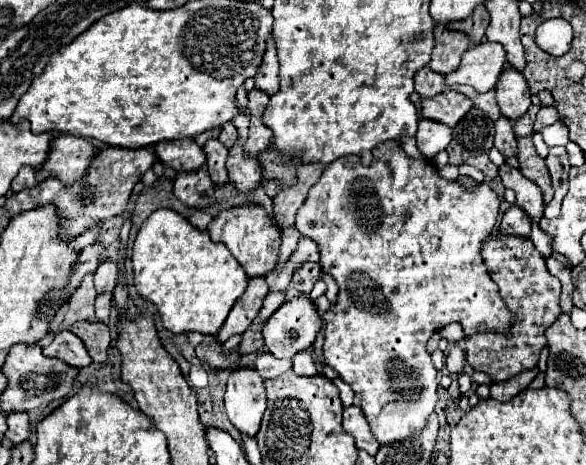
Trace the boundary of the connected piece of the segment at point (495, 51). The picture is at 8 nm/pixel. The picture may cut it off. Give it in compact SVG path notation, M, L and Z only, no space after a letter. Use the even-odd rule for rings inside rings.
M478 43L462 55L460 67L454 73L446 75L446 85L452 87L456 83L464 83L472 85L478 93L486 93L498 83L504 65L506 51L500 47L500 43Z

